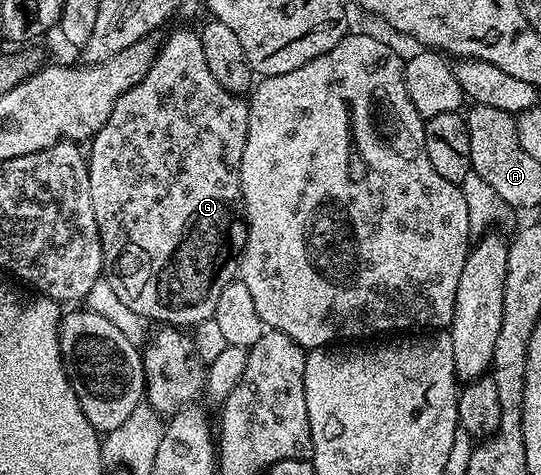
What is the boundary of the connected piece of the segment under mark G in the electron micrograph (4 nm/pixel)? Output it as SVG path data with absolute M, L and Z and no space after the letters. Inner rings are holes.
M176 31L169 37L165 43L156 52L156 60L150 65L150 69L144 77L136 85L131 87L126 93L122 93L122 97L118 97L118 101L114 105L114 109L110 113L110 117L106 121L106 125L102 125L102 129L96 135L92 136L90 146L92 152L87 152L88 172L90 173L90 201L94 201L94 217L98 221L98 233L102 241L102 253L104 254L104 270L103 274L110 281L110 289L114 289L114 293L118 293L118 297L129 307L134 309L134 313L138 313L146 321L152 319L156 325L171 325L181 329L192 329L195 323L204 323L213 318L218 305L218 297L222 293L222 289L226 289L226 285L230 285L233 279L237 278L240 269L240 255L244 252L246 245L246 237L248 236L248 225L244 218L244 201L242 199L242 189L240 188L240 166L242 165L242 149L246 149L246 133L248 132L248 99L230 93L226 89L222 89L222 85L218 85L218 81L214 78L214 73L210 73L210 65L206 65L206 53L202 49L202 41L199 34L193 31Z

